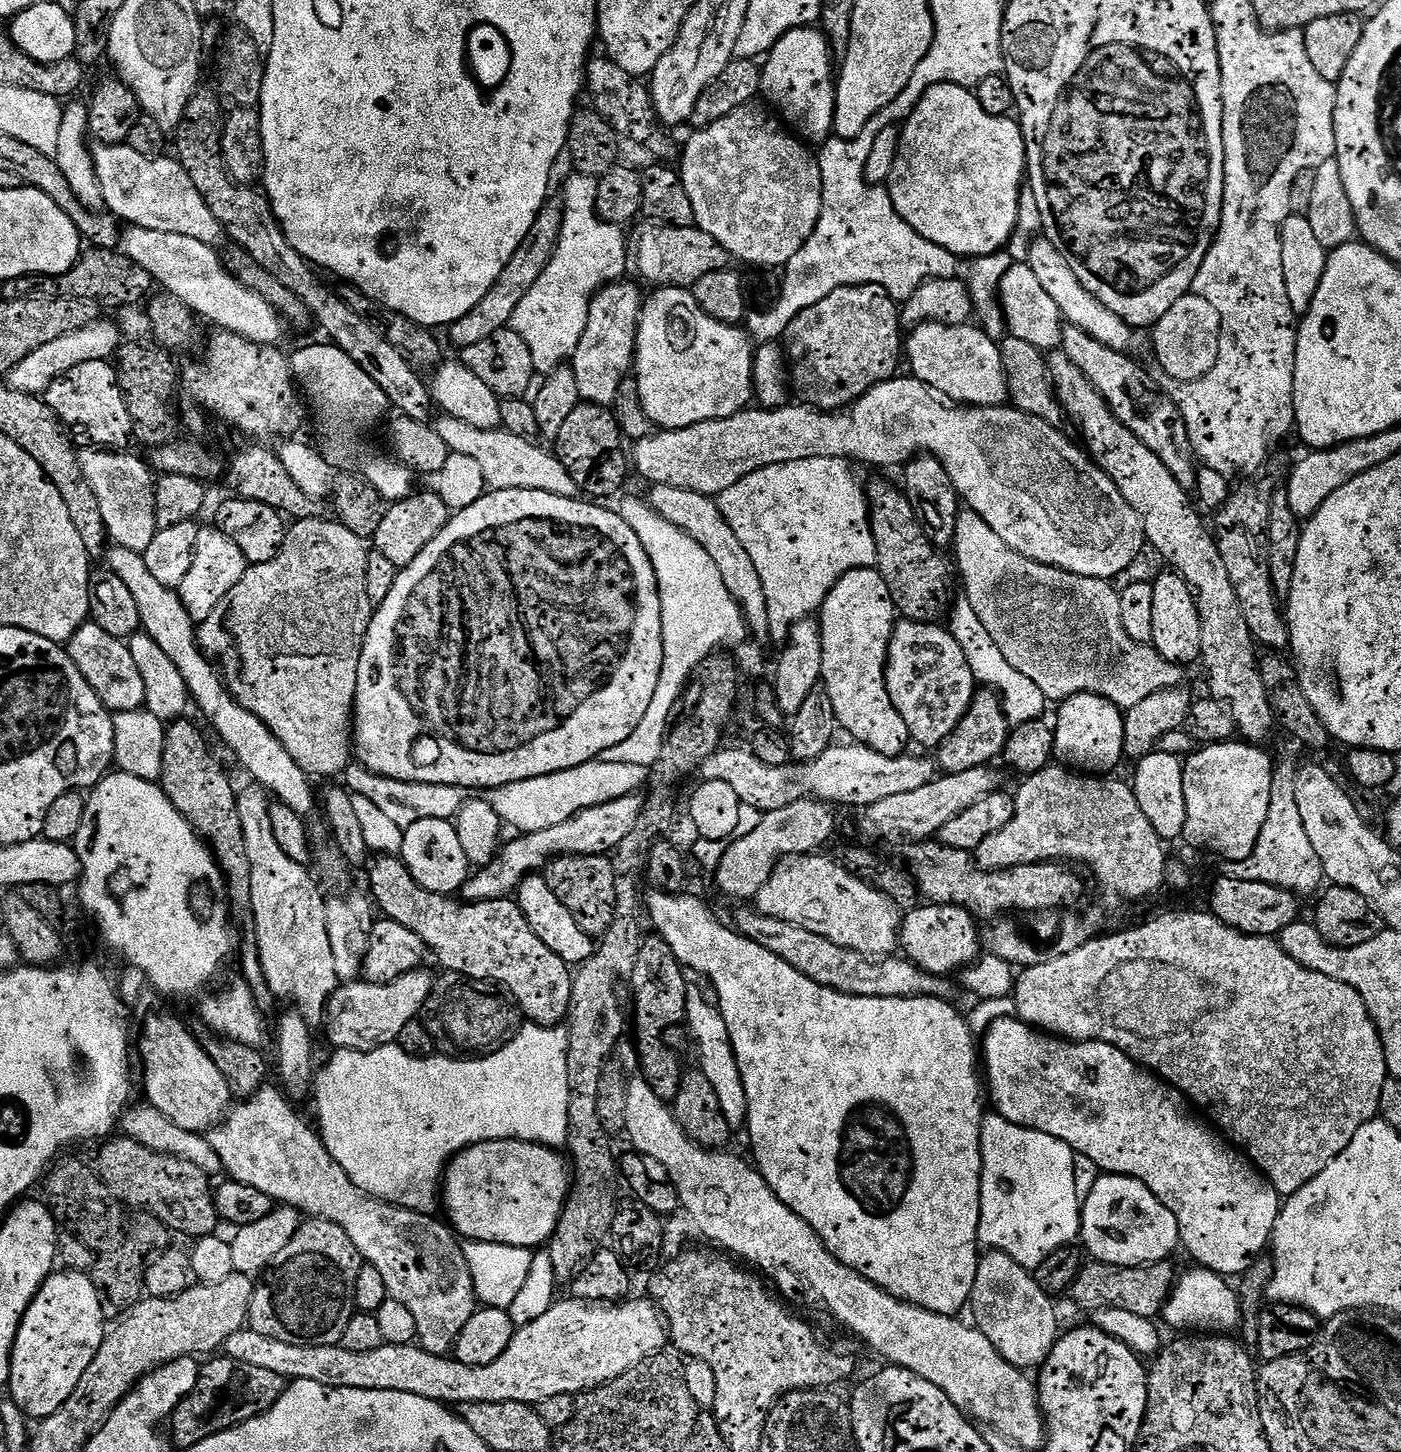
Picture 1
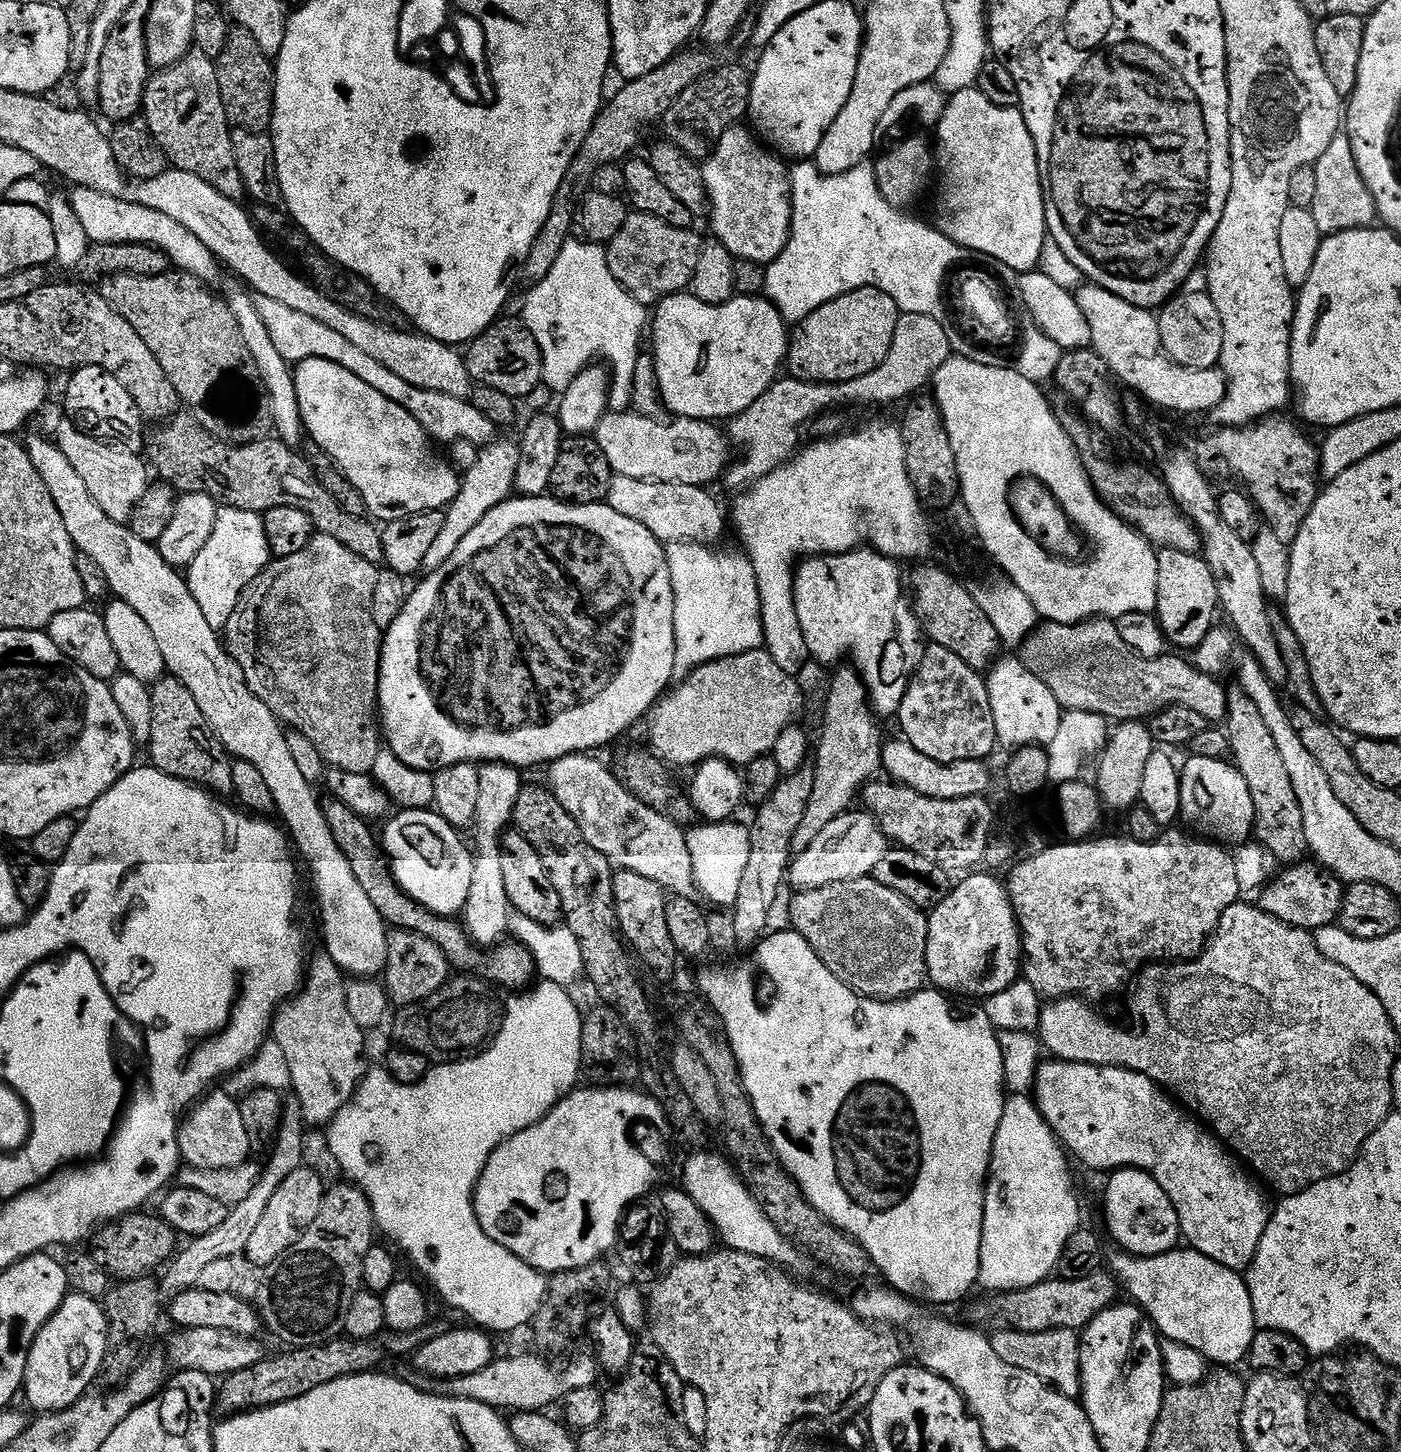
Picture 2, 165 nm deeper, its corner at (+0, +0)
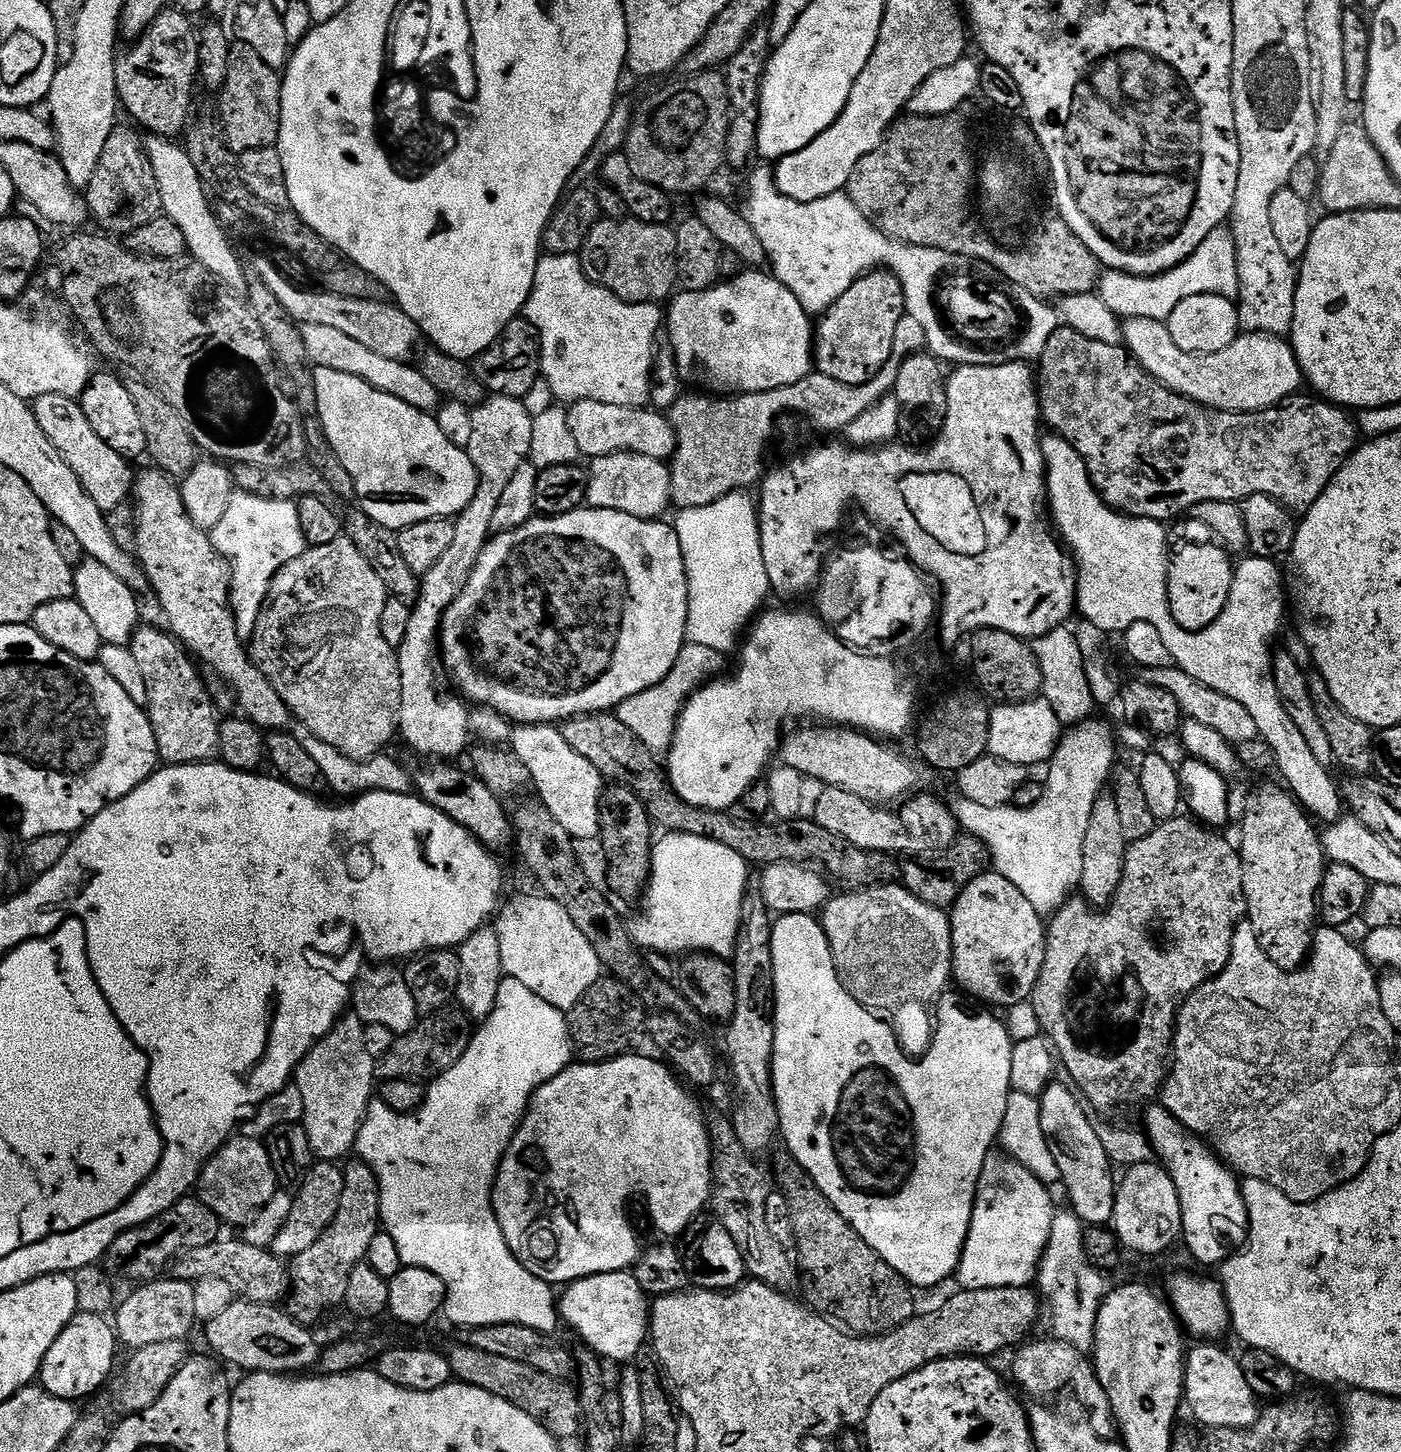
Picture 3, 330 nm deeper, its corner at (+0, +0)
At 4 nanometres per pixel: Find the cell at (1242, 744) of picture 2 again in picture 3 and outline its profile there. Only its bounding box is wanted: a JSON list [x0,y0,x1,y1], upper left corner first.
[1238,784,1326,970]

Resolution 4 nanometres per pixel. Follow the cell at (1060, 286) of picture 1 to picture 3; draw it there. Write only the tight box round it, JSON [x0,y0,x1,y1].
[1122,318,1302,412]

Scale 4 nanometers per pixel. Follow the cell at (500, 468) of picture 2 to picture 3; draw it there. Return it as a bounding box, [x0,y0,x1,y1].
[398,395,535,762]

